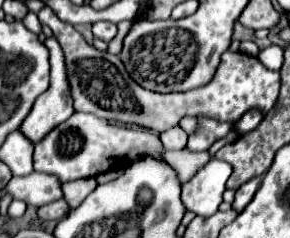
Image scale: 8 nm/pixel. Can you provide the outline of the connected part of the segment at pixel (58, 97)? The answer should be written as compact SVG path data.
M55 37L45 39L45 47L51 53L51 87L39 101L35 101L35 109L31 109L27 121L19 127L19 131L35 145L39 143L51 129L55 129L61 121L69 119L73 111L73 103L69 97L69 83L65 75L65 61L61 45Z

